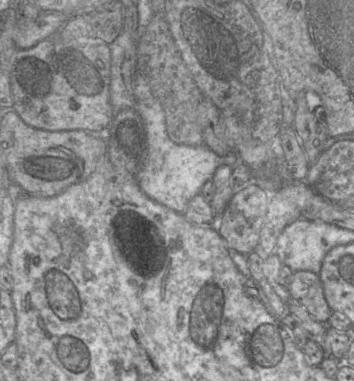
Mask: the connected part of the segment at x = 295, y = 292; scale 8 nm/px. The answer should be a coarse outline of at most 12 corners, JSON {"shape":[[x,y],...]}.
{"shape":[[294,272],[288,290],[316,321],[332,310],[318,274]]}

